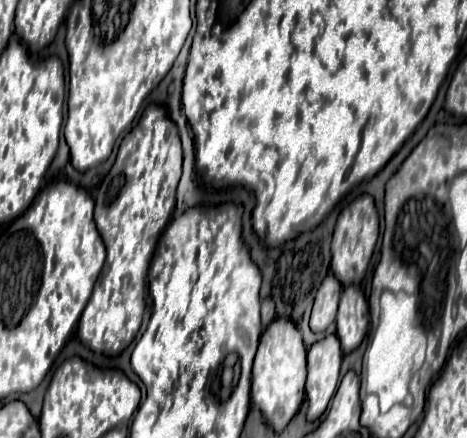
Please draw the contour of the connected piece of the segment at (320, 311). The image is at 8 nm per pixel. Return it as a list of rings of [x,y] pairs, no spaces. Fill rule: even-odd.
[[[328,272],[326,280],[322,280],[322,284],[320,284],[318,292],[316,292],[314,306],[312,306],[310,328],[314,332],[324,332],[334,322],[340,292],[342,292],[342,284],[338,282],[338,278],[332,272]]]

